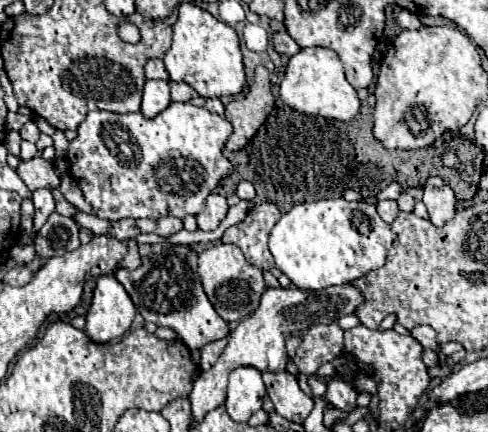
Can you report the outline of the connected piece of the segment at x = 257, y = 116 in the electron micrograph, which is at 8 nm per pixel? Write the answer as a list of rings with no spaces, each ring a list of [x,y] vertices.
[[[258,65],[248,95],[244,99],[236,99],[226,105],[226,119],[234,127],[234,133],[230,135],[226,149],[240,151],[266,121],[272,107],[274,107],[274,97],[270,91],[268,71],[266,67]]]

